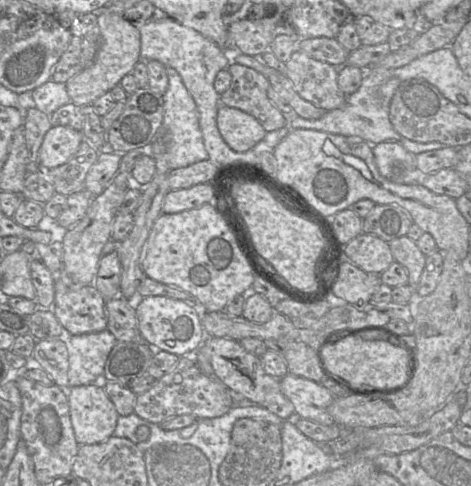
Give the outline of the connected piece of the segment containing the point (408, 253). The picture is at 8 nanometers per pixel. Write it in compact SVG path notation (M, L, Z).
M406 235L388 243L395 262L406 268L408 285L415 291L425 266L426 255L420 251L416 242Z

